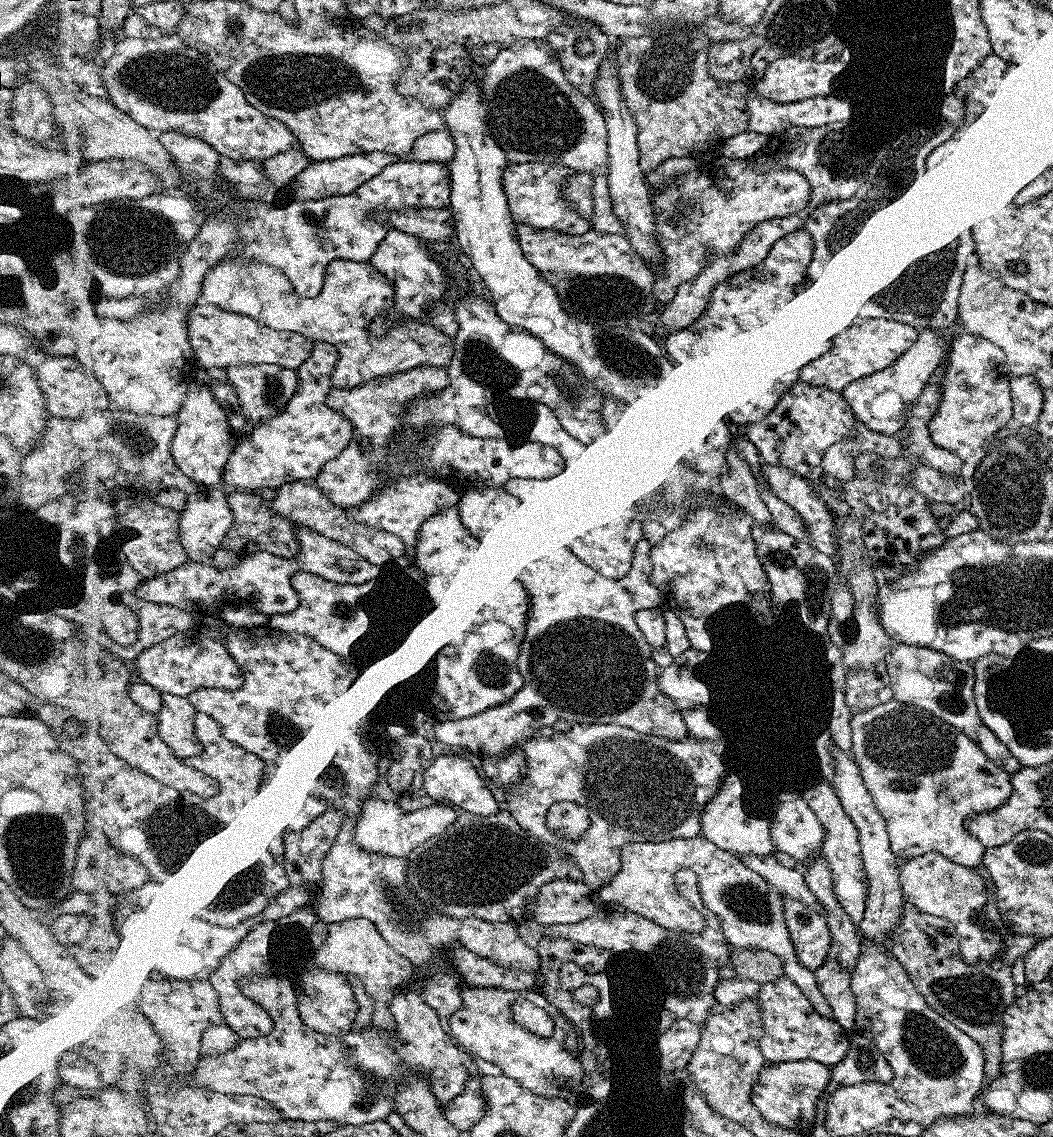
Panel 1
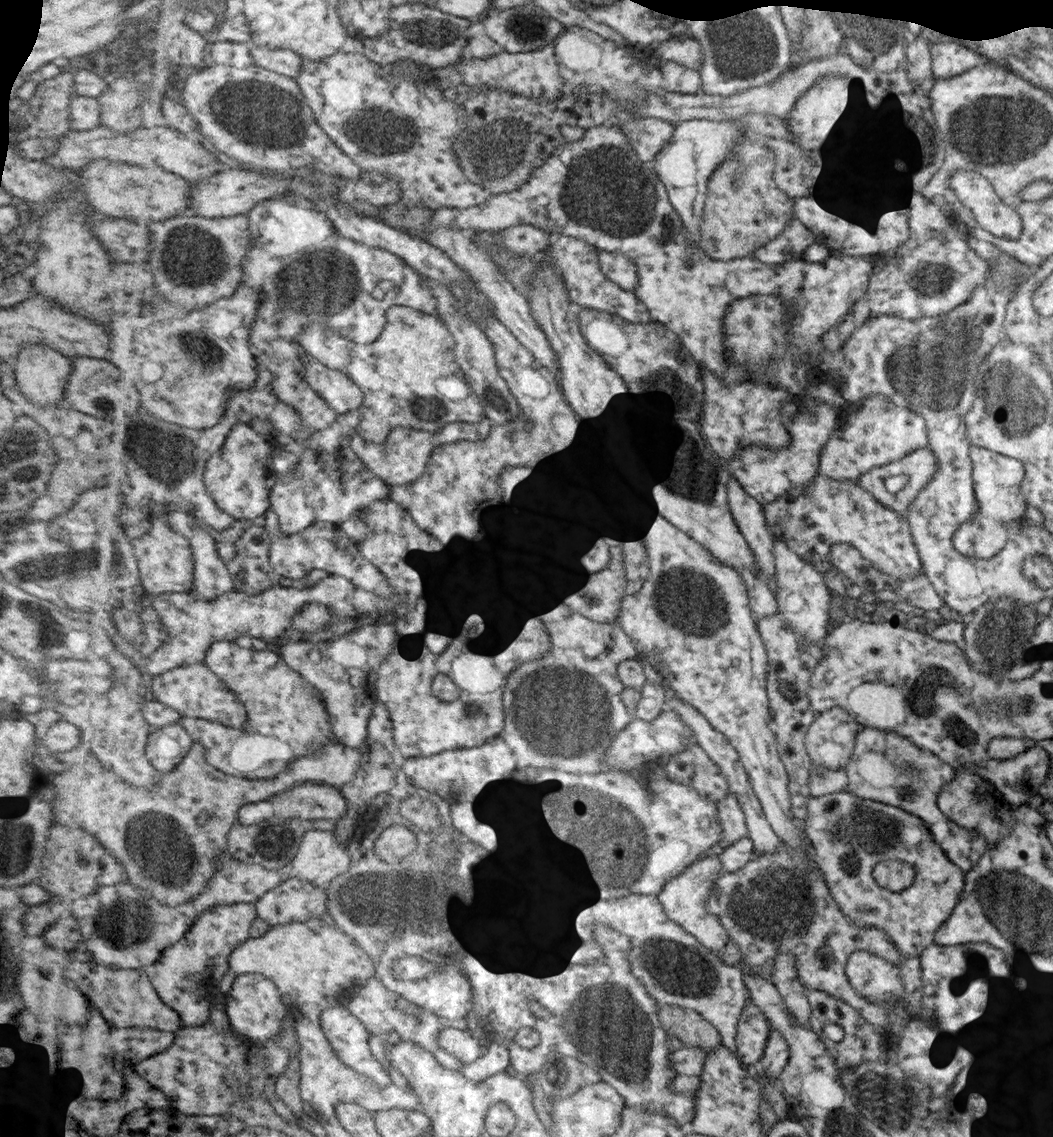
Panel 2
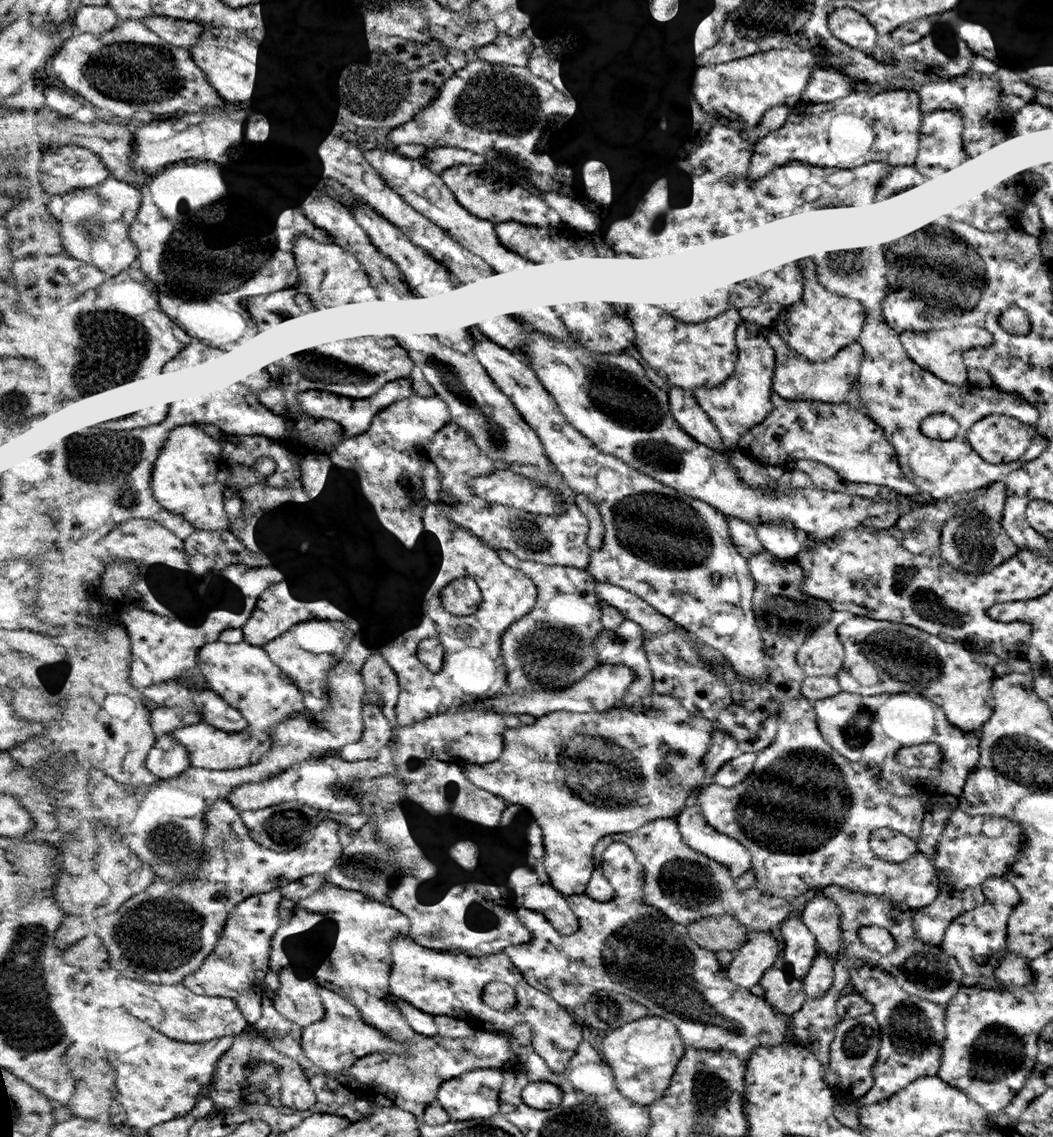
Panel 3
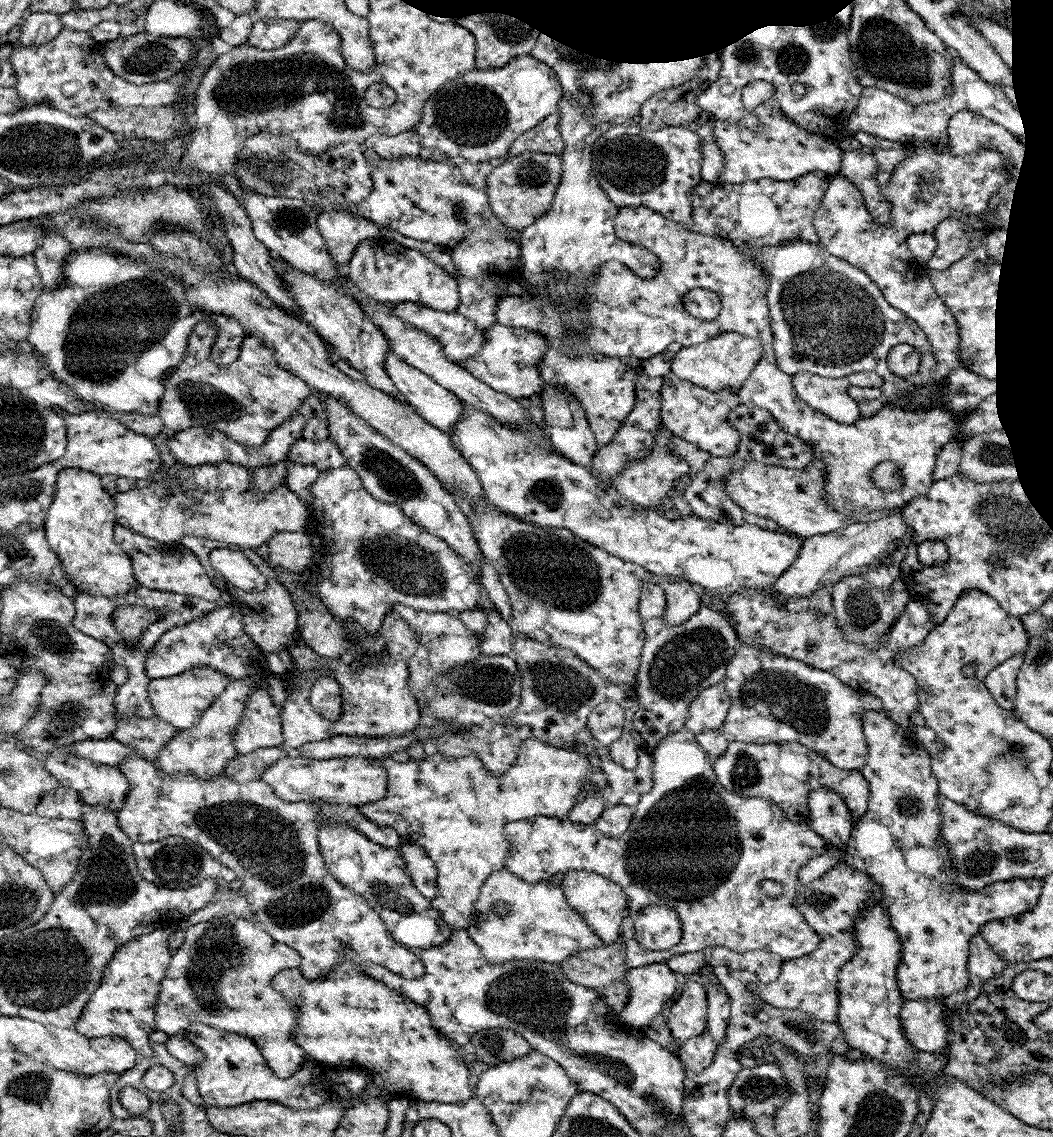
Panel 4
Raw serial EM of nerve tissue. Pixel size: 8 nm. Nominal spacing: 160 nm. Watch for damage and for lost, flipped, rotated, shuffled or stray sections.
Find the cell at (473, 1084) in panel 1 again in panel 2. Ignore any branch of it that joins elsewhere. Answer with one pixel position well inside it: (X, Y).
(359, 1122)

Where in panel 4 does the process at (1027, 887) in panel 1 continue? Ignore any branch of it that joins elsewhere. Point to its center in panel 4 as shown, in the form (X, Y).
(832, 904)

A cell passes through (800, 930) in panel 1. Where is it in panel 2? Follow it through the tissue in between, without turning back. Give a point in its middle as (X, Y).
(753, 1027)

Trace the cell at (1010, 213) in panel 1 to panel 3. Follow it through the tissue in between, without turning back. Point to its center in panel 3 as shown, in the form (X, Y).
(989, 132)

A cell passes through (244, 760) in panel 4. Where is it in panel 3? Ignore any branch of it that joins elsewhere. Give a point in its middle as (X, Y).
(378, 733)

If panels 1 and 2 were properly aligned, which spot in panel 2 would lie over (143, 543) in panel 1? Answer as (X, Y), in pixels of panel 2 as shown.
(157, 558)

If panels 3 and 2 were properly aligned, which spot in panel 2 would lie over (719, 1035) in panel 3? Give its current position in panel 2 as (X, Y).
(667, 1116)

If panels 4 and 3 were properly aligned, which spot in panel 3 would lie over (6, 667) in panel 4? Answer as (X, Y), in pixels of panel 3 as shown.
(118, 627)

